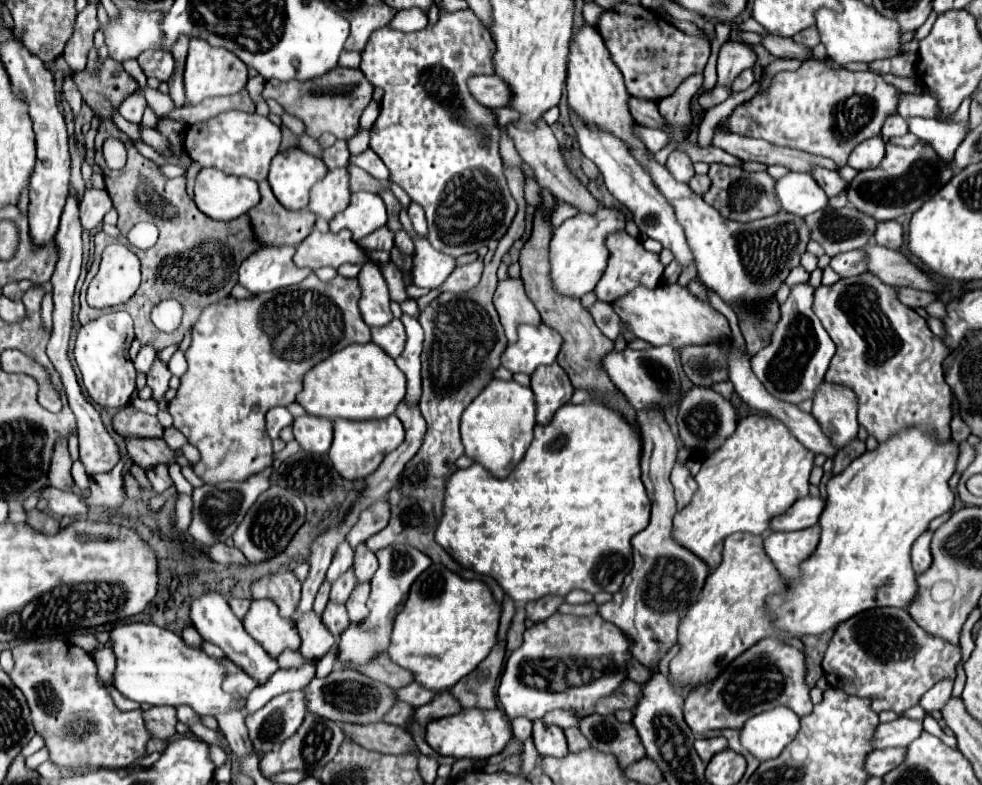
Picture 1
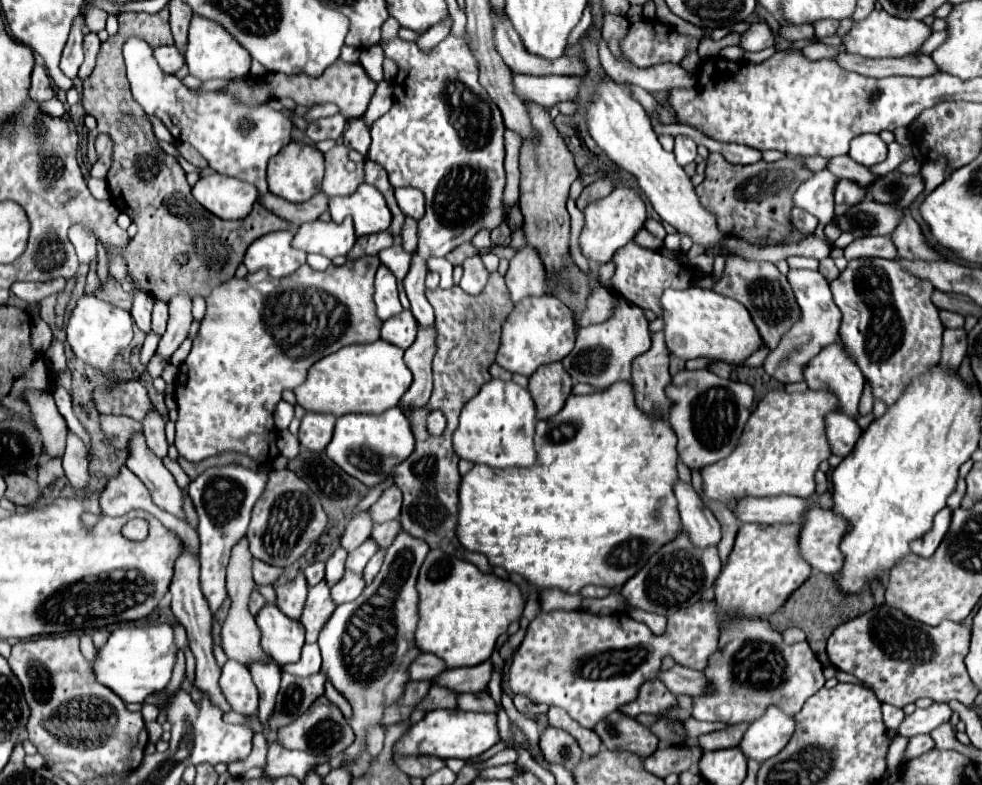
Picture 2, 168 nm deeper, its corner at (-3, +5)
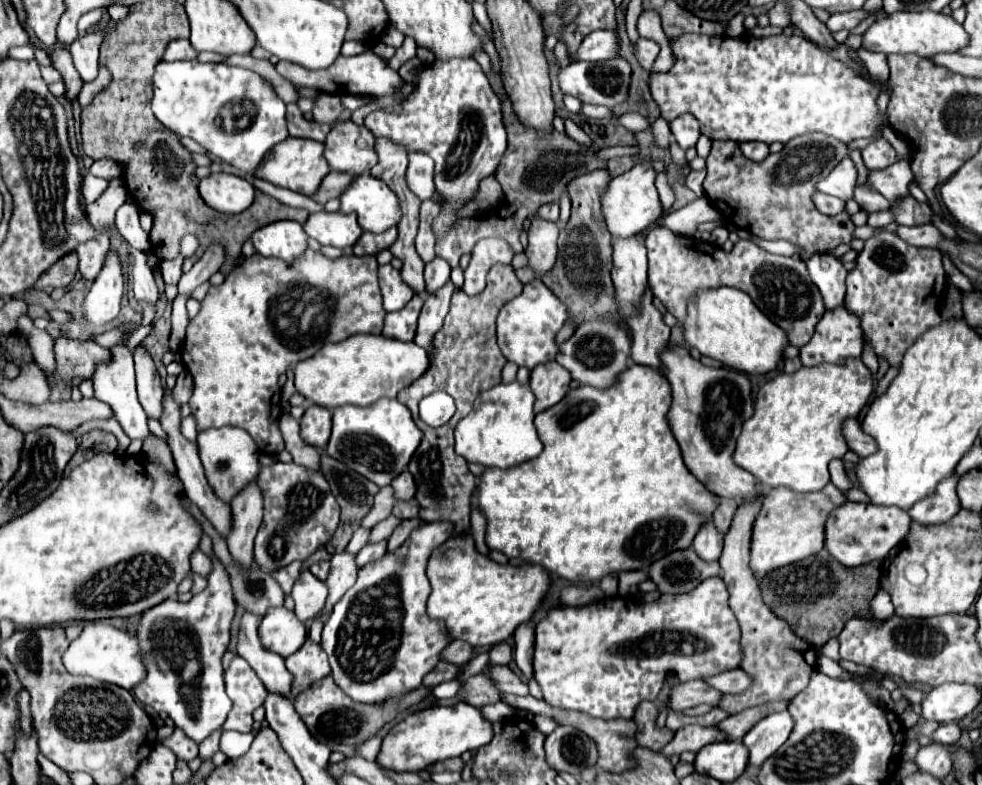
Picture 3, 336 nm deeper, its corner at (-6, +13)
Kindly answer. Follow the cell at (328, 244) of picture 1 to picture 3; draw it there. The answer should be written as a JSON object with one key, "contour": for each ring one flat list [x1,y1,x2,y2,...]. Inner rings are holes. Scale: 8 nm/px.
{"contour":[[311,213,303,225,303,231,317,239,321,245,333,245,339,249,353,247,361,237,361,227,357,225,357,215,349,213]]}

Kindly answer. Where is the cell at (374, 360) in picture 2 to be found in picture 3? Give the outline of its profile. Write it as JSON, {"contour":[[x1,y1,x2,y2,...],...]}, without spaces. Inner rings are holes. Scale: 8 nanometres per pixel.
{"contour":[[353,335,339,343,325,343,313,357,295,365,297,391,325,409,341,405,371,405,381,397,397,397,397,393,419,379,429,367,425,349,415,343,403,343,385,335]]}

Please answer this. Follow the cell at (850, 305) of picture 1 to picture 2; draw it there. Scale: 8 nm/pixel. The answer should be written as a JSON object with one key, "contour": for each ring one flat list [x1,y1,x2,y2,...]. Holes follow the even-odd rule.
{"contour":[[852,259,830,287,834,303,842,311,840,339,846,351,872,383,874,397,892,405,916,375,940,361,944,325,938,317,940,309,930,299,934,285,914,279,898,267,898,261]]}

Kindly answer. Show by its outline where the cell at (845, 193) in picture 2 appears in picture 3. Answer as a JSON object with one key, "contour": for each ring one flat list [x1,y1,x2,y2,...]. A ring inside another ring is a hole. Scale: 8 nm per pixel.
{"contour":[[857,185,857,187,855,187,855,193,853,193,853,199,855,199,855,201,859,203,859,207,865,209,867,213,871,213,871,211,887,211,887,209,889,209,889,201,887,201,881,193,873,191,873,189,867,187,867,185]]}

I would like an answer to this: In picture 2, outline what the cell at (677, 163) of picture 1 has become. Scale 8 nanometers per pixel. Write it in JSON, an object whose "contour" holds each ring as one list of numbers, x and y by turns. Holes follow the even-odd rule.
{"contour":[[678,135,676,137,676,145,674,145,674,155,676,155,676,161,678,165,688,165,696,159,696,143,690,139,690,137,682,137]]}

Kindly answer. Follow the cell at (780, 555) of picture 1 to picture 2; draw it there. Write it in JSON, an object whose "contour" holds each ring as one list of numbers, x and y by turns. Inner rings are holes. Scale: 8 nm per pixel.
{"contour":[[812,507,806,513,804,529,800,533,800,551,814,571,836,575,842,569,840,541,850,525,842,515,834,515,828,509]]}

